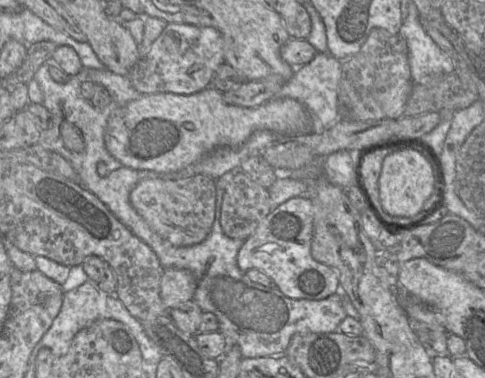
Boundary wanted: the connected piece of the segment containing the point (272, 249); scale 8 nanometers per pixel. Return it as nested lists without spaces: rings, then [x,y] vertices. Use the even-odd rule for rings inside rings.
[[[308,196],[288,199],[272,208],[255,231],[244,241],[237,255],[239,269],[246,272],[255,268],[269,276],[286,297],[320,300],[340,292],[337,272],[316,261],[311,255],[313,237],[313,205]]]

